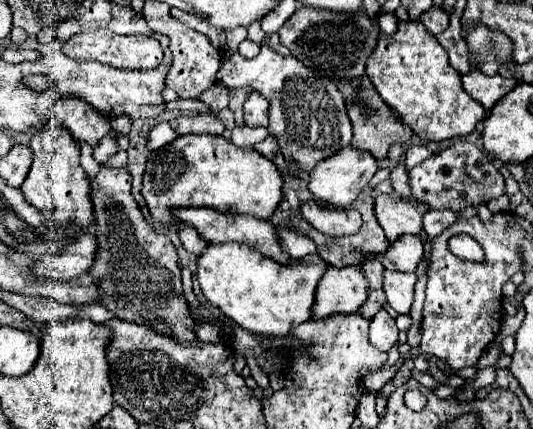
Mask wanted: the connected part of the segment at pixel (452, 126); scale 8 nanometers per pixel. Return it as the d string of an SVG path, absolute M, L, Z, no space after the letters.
M419 21L399 23L395 35L381 35L373 55L367 59L365 73L383 101L397 111L421 139L443 141L469 135L485 117L485 109L475 99L469 99L461 75L449 65L447 51Z

